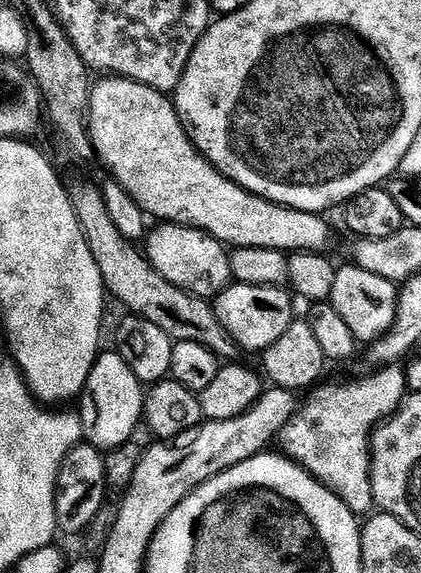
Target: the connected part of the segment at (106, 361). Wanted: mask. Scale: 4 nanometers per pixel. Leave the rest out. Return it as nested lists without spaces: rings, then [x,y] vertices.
[[[102,350],[87,377],[85,390],[79,396],[79,414],[84,438],[92,447],[98,449],[123,446],[132,437],[137,423],[139,427],[142,422],[145,396],[142,383],[135,377],[135,373],[131,373],[127,361],[123,361],[123,357],[117,354],[116,350]]]

